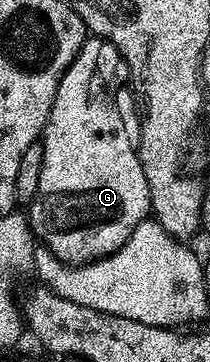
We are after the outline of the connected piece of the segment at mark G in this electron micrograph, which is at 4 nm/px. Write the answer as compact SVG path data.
M90 35L85 45L79 50L75 62L71 62L71 66L65 71L59 82L59 90L55 94L51 114L47 118L45 131L39 141L43 146L43 170L39 174L39 192L37 197L27 205L27 217L33 228L33 235L64 264L90 264L93 260L101 260L104 256L110 256L115 250L119 250L119 246L123 246L123 242L127 242L127 238L131 238L135 226L139 226L139 222L150 215L147 178L143 174L143 166L139 162L137 153L135 125L139 120L138 112L129 78L129 67L125 65L125 59L121 57L119 50L111 42L102 40L99 36Z

